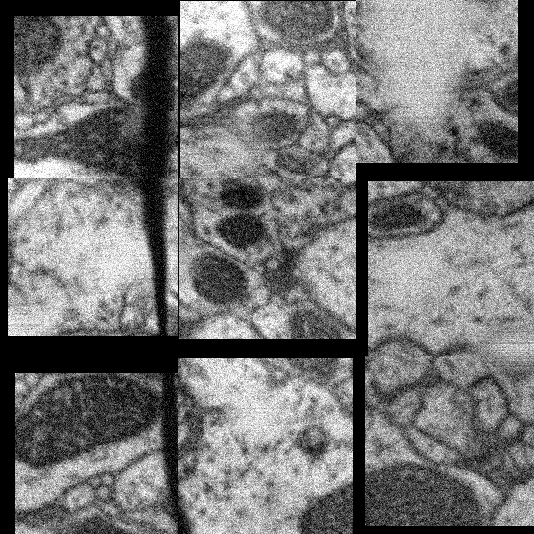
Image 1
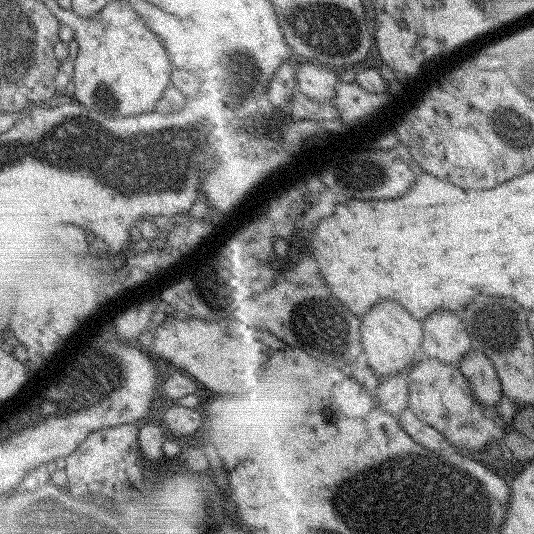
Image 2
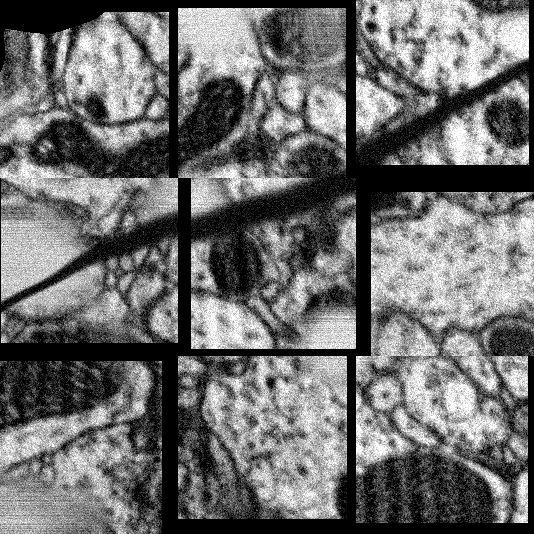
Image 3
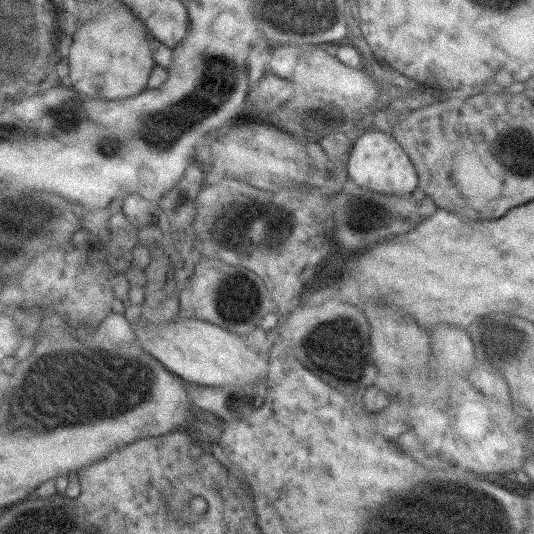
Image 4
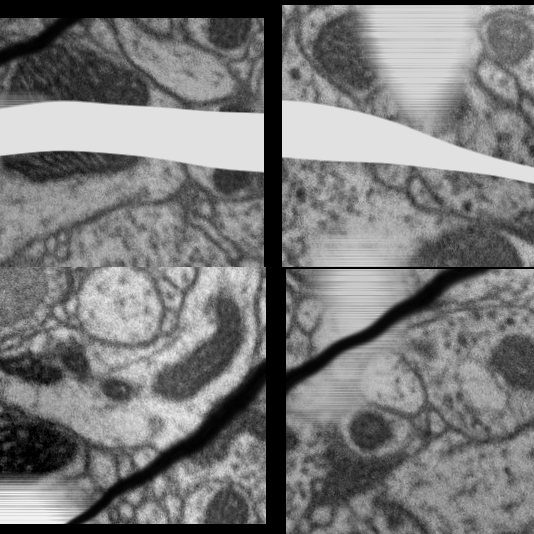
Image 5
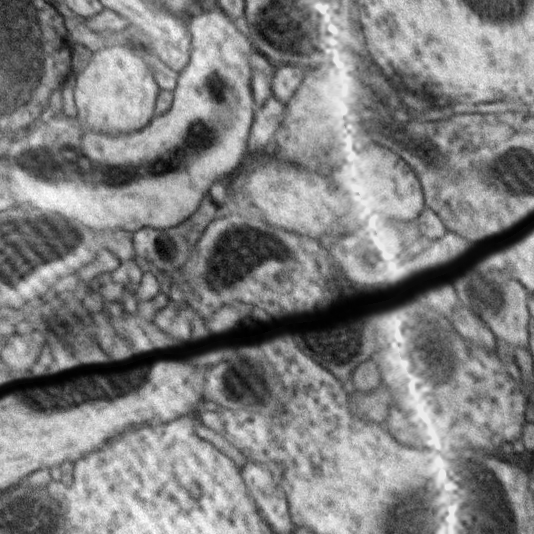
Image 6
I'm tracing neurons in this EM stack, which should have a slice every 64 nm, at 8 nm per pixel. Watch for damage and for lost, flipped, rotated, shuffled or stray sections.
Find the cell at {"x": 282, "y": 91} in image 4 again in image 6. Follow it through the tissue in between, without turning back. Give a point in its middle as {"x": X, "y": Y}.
{"x": 268, "y": 118}

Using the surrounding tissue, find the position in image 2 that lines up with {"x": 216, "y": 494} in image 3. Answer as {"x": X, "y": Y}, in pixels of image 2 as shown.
{"x": 223, "y": 518}

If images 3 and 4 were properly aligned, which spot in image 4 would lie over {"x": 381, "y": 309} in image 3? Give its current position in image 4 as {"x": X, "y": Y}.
{"x": 376, "y": 314}

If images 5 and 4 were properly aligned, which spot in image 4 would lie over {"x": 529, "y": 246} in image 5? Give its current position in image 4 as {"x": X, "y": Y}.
{"x": 518, "y": 499}

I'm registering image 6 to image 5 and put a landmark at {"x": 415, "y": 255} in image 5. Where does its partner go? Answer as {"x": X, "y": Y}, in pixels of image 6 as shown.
{"x": 398, "y": 487}

